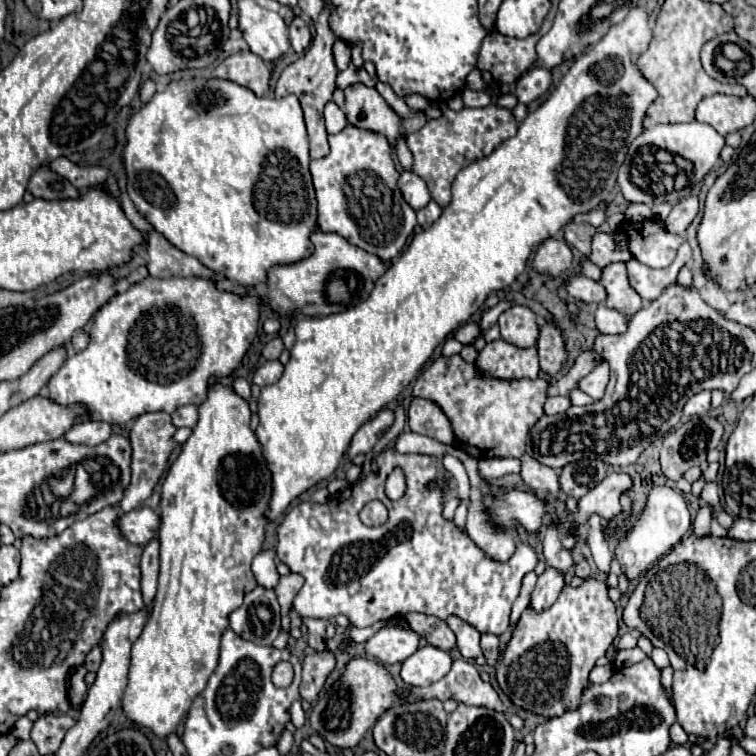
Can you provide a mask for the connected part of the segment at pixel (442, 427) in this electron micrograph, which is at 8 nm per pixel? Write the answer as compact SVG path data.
M413 399L407 411L407 421L411 431L433 437L445 445L451 445L453 439L453 431L449 427L449 419L445 419L445 413L427 399Z

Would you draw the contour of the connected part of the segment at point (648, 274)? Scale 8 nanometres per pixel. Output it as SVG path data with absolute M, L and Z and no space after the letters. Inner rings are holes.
M683 243L677 251L677 257L675 261L665 267L665 269L651 269L651 267L645 267L641 263L637 263L635 259L631 259L627 263L627 271L629 271L629 283L631 287L639 293L639 297L645 301L645 303L651 303L655 301L657 297L661 297L661 293L677 283L677 275L681 271L681 267L691 261L691 247L689 243Z

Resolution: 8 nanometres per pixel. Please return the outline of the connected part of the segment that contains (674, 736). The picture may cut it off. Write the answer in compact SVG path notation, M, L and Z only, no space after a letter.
M677 721L671 725L671 741L675 745L687 745L689 743L689 735L685 733L685 729Z

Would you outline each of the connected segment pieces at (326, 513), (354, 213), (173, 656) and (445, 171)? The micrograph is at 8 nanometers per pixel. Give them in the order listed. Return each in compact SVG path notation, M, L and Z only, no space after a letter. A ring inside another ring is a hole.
M383 449L377 455L375 463L377 471L369 471L359 483L349 485L343 493L333 495L327 503L297 503L277 527L275 551L279 561L285 563L293 573L305 577L305 585L293 601L293 609L301 617L315 619L331 619L337 615L345 615L355 627L369 627L377 621L405 617L413 611L435 615L439 619L457 615L469 625L473 625L479 633L493 633L497 637L503 635L509 627L511 605L519 595L521 579L537 565L535 549L529 543L521 541L509 561L497 561L491 559L481 547L477 547L473 539L465 531L461 531L451 519L445 519L441 515L443 495L449 491L451 477L441 465L439 457L423 453L401 455L395 449ZM395 465L401 465L405 471L407 491L399 501L389 501L383 493L383 485ZM373 499L379 499L389 511L389 519L381 527L367 527L359 521L361 507Z
M347 125L341 133L329 135L329 147L331 151L325 159L311 161L317 195L317 227L321 231L337 233L351 245L377 255L383 263L389 263L401 253L417 219L397 187L399 173L389 147L385 147L385 139Z
M223 385L211 387L207 401L199 405L199 423L193 427L191 437L185 441L163 481L159 585L151 619L133 645L129 685L123 695L125 715L139 727L149 727L159 737L167 737L177 729L193 699L205 689L219 661L219 643L229 625L229 615L241 607L245 591L253 591L257 587L251 573L251 561L261 551L265 539L273 479L263 457L261 443L249 423L251 411L247 401Z
M441 105L443 117L429 119L425 127L413 135L409 135L407 145L413 153L413 171L427 183L431 197L445 207L451 201L451 185L457 173L479 159L481 155L489 155L501 141L513 137L517 133L517 119L511 109L489 105L483 109L463 107L461 111L453 111L447 105Z

